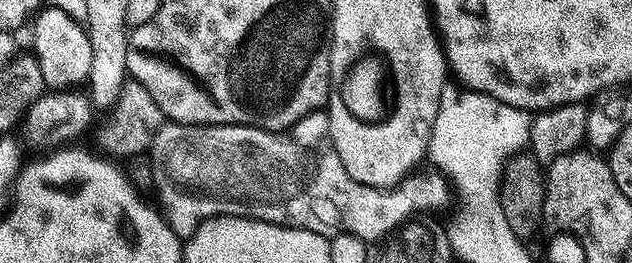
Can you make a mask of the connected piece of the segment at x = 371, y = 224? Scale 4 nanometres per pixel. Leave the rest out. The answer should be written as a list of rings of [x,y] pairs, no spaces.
[[[325,110],[313,111],[299,122],[302,125],[302,147],[298,147],[294,139],[274,139],[277,131],[261,131],[258,127],[189,127],[186,123],[163,122],[150,145],[148,158],[154,170],[160,214],[179,239],[191,239],[205,219],[214,219],[218,215],[255,219],[281,227],[289,227],[294,223],[294,215],[298,215],[300,229],[317,235],[355,235],[367,241],[381,241],[407,222],[413,216],[410,215],[413,211],[434,211],[445,205],[450,187],[445,175],[437,170],[430,169],[427,175],[411,173],[393,189],[365,187],[360,181],[348,177],[344,161],[340,161],[340,153],[336,153],[332,145],[330,116]]]

